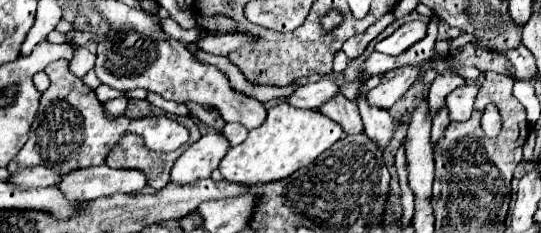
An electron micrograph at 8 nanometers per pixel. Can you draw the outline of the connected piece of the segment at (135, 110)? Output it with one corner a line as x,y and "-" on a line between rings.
128,100
126,118
134,120
134,118
142,118
146,114
162,114
162,110
160,108
154,108
148,100

